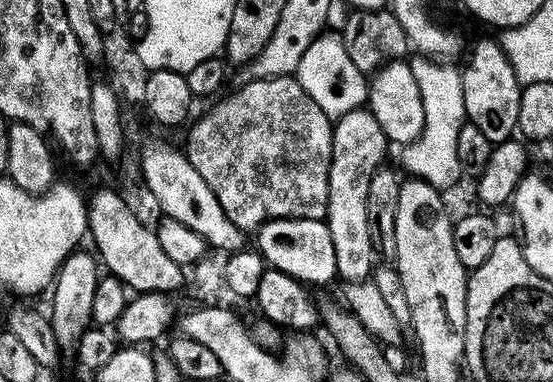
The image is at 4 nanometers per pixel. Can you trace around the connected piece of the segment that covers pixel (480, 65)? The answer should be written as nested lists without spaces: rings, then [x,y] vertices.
[[[483,39],[462,68],[463,105],[468,124],[483,131],[492,143],[510,140],[518,132],[521,85],[513,67],[496,40]]]

